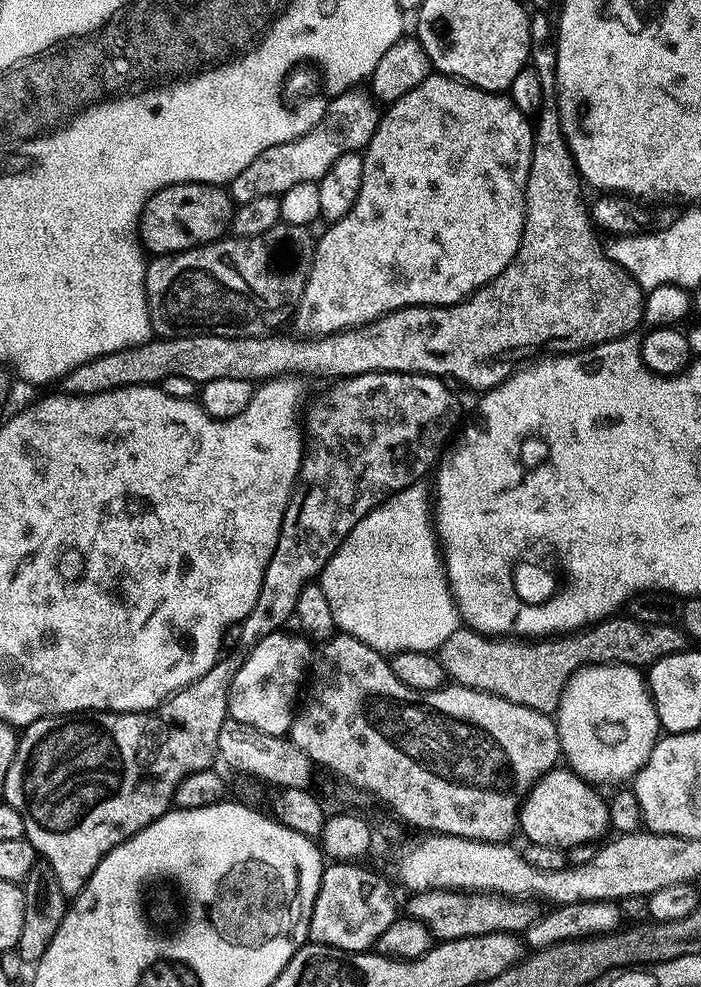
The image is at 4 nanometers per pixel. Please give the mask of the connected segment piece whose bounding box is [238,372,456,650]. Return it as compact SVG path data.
M367 372L357 376L346 376L329 384L332 385L321 396L313 398L312 405L308 408L308 417L305 420L303 417L302 420L302 436L306 443L303 445L300 458L300 474L296 477L296 486L292 489L292 496L286 506L286 514L282 518L282 530L278 534L278 546L274 546L270 566L266 566L262 590L258 594L258 602L254 602L254 610L250 610L250 614L246 614L246 618L239 623L238 643L241 644L241 649L244 650L258 646L258 642L262 642L262 638L281 631L287 625L284 623L295 617L298 594L302 594L304 587L313 583L319 577L320 571L324 569L329 558L334 555L341 540L350 534L350 530L354 530L354 526L371 508L377 508L381 502L387 500L396 492L400 492L403 488L408 488L414 483L423 481L425 479L423 476L428 471L429 475L433 471L434 465L441 459L442 453L453 435L452 427L456 424L456 400L452 397L451 390L444 385L447 383L441 377L428 376L425 372Z

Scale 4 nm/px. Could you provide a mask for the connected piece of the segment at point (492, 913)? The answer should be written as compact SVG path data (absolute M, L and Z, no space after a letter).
M427 888L425 892L414 892L407 898L409 899L407 915L424 923L437 941L474 938L478 934L495 932L523 934L542 915L542 908L539 908L541 905L535 899L503 896L501 892Z

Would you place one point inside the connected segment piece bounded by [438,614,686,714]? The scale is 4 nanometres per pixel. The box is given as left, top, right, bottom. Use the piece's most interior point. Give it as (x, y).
(532, 672)

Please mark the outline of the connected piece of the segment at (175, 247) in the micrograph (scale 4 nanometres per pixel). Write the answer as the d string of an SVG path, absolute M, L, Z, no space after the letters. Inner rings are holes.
M219 183L210 184L171 184L158 190L146 202L140 215L140 243L145 253L157 256L172 256L176 252L185 252L187 248L199 248L202 244L213 244L229 231L234 201Z

